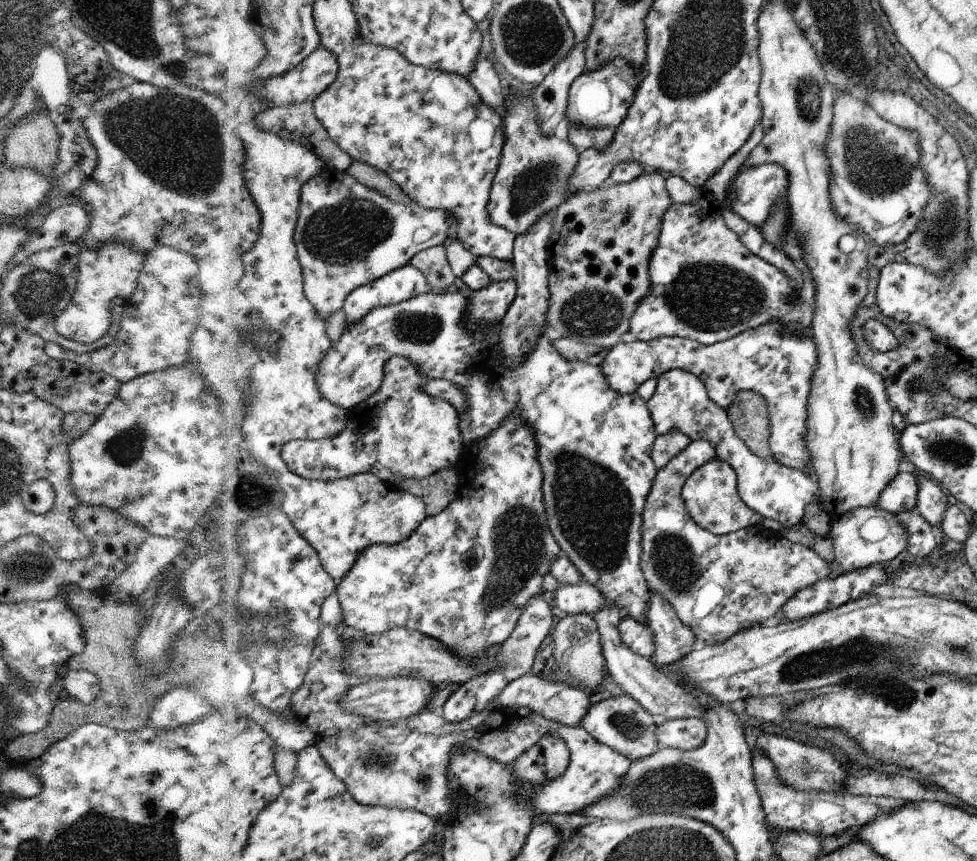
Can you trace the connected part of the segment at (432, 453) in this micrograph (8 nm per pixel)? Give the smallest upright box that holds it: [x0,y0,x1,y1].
[284,356,466,484]

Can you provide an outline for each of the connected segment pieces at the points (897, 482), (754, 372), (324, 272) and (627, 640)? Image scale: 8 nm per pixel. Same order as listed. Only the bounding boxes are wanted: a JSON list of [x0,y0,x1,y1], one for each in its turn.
[[876,472,919,514],[600,320,818,473],[296,167,455,320],[619,617,655,660]]

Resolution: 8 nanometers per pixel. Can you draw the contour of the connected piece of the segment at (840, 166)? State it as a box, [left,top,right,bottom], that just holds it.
[827,92,932,246]

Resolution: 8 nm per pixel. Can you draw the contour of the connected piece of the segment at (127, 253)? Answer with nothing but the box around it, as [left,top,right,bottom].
[55,236,146,345]

